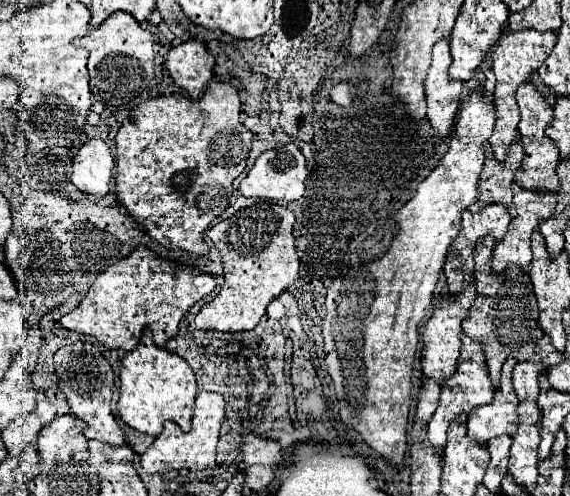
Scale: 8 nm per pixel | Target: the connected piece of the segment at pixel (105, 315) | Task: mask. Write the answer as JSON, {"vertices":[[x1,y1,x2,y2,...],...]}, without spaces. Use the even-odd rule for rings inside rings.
{"vertices":[[140,246,98,274,80,306,62,316,60,322,66,330,94,336,108,350,134,350,144,328,152,330,156,346,164,348,166,342,178,334,180,318,188,308,210,294,214,286,216,282,210,274,192,266,176,266,146,246]]}

